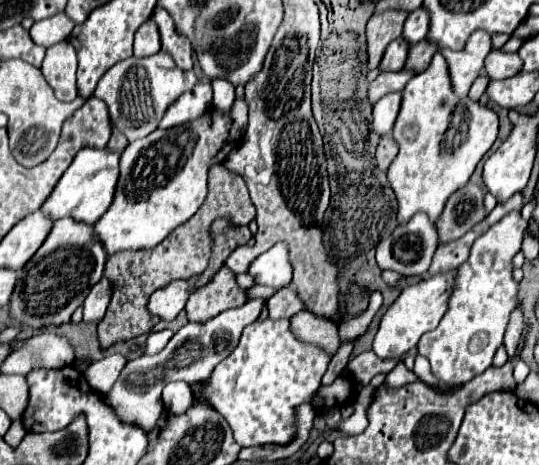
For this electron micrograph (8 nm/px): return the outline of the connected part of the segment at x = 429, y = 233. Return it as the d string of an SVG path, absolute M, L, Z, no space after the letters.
M414 214L408 222L398 224L398 228L376 246L376 262L382 270L394 270L400 274L426 274L434 252L438 248L436 224L426 214Z

